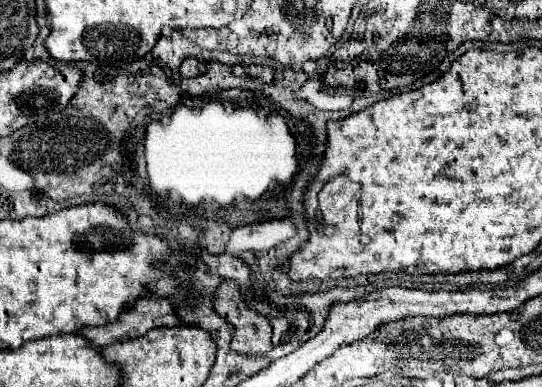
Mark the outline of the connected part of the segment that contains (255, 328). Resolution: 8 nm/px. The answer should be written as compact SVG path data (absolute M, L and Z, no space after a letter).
M221 283L215 293L215 311L235 327L233 351L243 355L265 355L271 351L271 323L243 305L235 283Z

